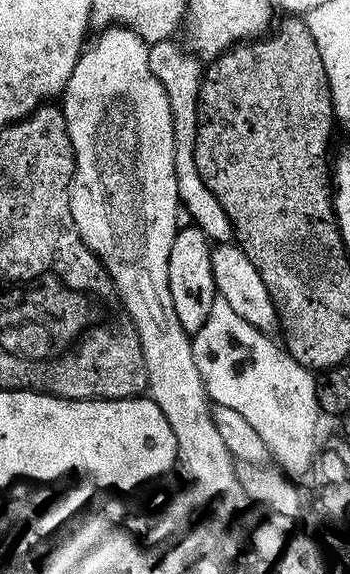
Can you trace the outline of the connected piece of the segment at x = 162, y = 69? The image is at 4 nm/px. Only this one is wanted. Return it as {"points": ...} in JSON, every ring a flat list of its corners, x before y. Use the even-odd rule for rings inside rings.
{"points":[[178,41,153,42,148,45,149,72,161,80,161,88,165,88,165,96,169,98,169,108,173,114,173,132,175,133,175,151,173,152,173,168,177,176,177,192,180,207,188,214,190,221,212,243,227,244,232,241,231,221,225,216,225,208,205,188,205,180,201,180,201,172,197,172,195,145,197,144,197,124,199,123,199,89,203,83,204,67,194,54,185,52,178,46]]}

